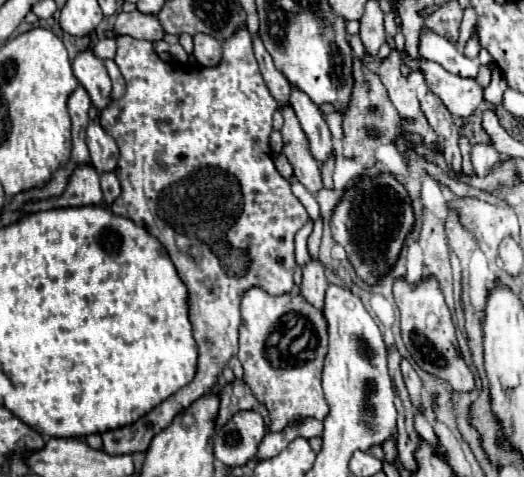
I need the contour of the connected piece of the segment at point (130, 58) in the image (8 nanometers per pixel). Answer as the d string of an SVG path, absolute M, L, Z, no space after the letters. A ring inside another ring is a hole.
M246 24L238 26L234 34L224 40L224 60L216 68L178 64L176 72L170 64L158 58L150 42L136 40L132 36L116 36L116 46L114 62L126 80L126 94L120 100L114 100L98 116L100 126L114 138L120 150L116 176L122 184L122 194L112 206L112 212L116 216L130 218L134 224L142 224L166 248L188 288L188 316L200 352L198 370L190 384L142 416L136 424L102 434L104 450L112 456L146 452L152 438L162 432L178 412L218 384L222 368L230 356L238 352L240 300L244 292L254 286L262 288L270 296L282 296L292 290L292 274L296 268L294 236L308 222L306 208L292 194L290 180L280 176L274 168L268 138L272 132L272 114L278 108L278 102L272 98L260 74ZM184 180L190 180L186 186L206 188L170 188L174 184L182 184Z

